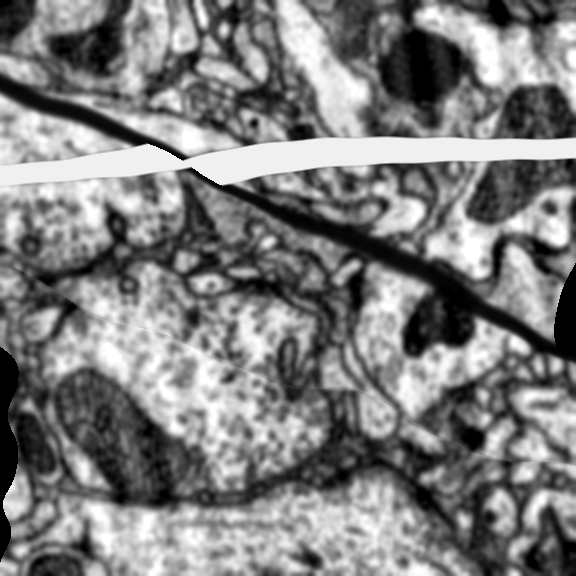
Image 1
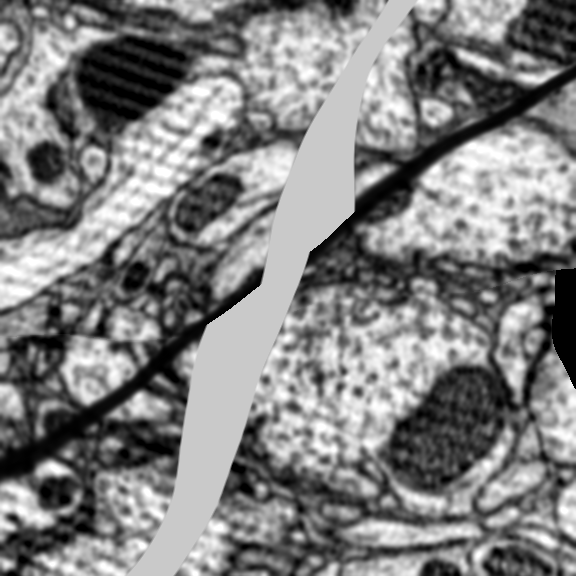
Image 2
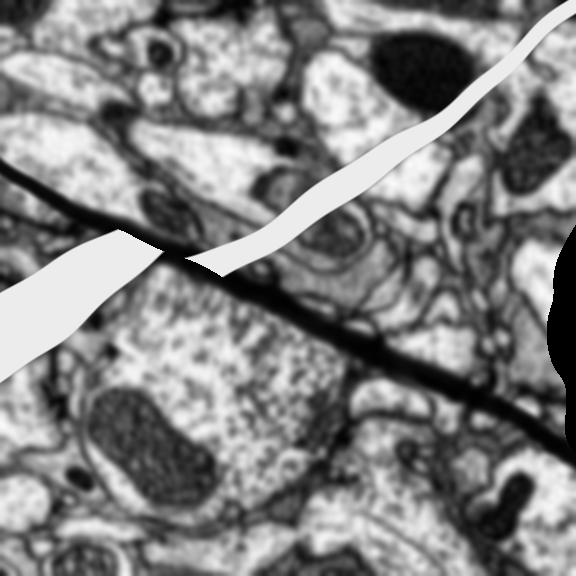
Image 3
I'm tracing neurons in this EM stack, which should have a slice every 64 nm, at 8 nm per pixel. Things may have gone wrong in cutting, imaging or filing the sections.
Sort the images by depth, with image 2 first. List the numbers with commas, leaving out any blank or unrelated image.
2, 3, 1

